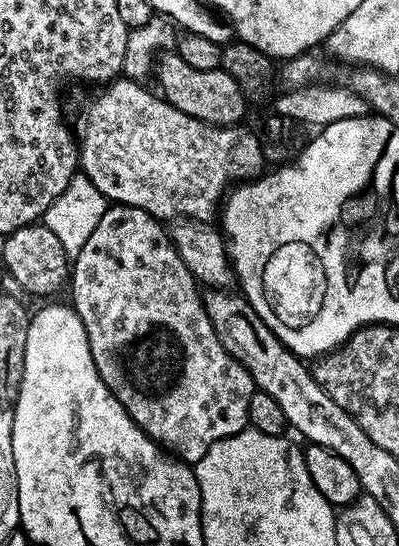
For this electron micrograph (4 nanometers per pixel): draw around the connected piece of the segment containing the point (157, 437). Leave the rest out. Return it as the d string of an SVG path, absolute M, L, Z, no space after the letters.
M111 203L106 213L100 218L100 224L96 226L96 230L89 235L88 242L73 257L72 271L68 281L68 293L70 292L68 300L80 318L80 322L84 322L84 330L88 334L88 346L92 350L92 362L96 362L96 370L100 378L104 378L110 393L118 399L120 406L124 406L124 410L128 410L130 417L146 431L147 436L155 444L165 446L177 459L193 466L200 458L204 458L204 454L208 454L212 444L247 427L248 402L256 389L254 379L250 377L248 370L244 370L239 360L232 358L232 354L228 354L228 350L221 344L206 313L203 293L201 291L198 293L199 282L195 280L194 275L189 272L188 266L177 253L177 248L171 240L171 233L166 228L165 230L162 228L165 228L163 221L136 206Z

